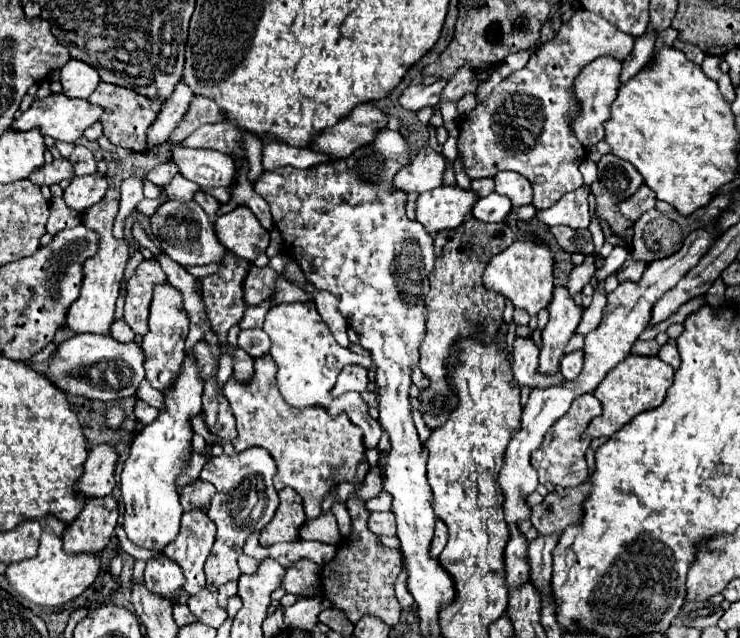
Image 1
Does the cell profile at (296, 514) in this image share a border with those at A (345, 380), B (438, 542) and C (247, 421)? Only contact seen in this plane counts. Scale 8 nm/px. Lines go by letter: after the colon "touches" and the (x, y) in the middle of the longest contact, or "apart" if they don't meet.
A: apart
B: apart
C: touches (298, 495)

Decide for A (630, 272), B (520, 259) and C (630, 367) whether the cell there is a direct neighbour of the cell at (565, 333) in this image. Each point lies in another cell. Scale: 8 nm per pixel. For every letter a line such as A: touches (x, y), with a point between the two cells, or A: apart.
A: apart
B: touches (551, 297)
C: apart

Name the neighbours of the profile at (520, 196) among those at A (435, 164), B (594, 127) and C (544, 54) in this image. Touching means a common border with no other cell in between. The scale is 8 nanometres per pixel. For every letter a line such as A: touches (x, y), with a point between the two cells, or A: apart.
A: apart
B: apart
C: touches (524, 177)

